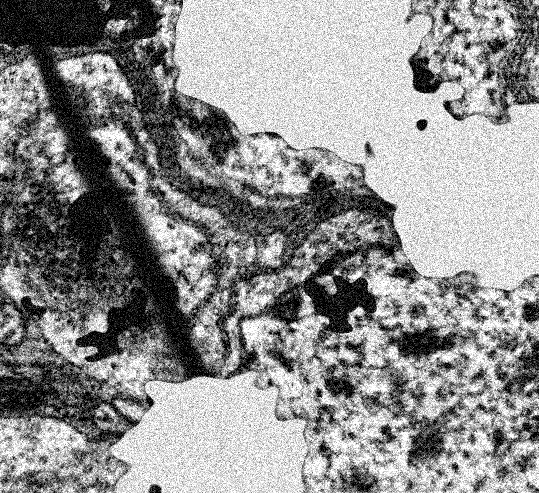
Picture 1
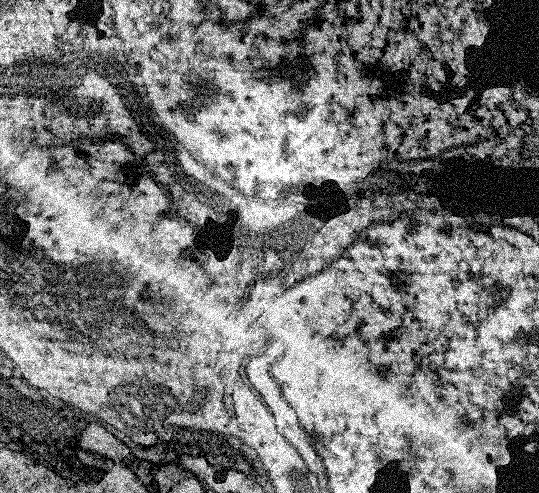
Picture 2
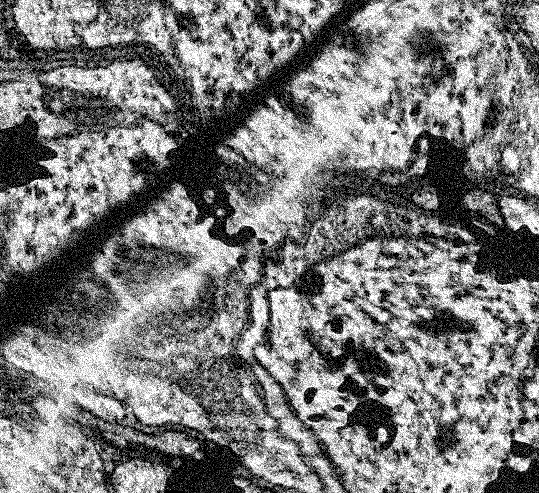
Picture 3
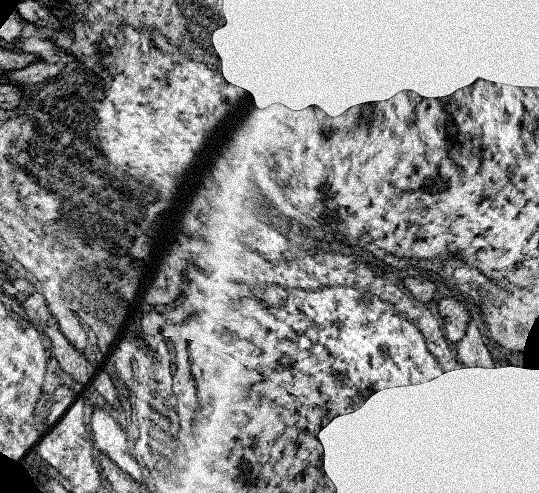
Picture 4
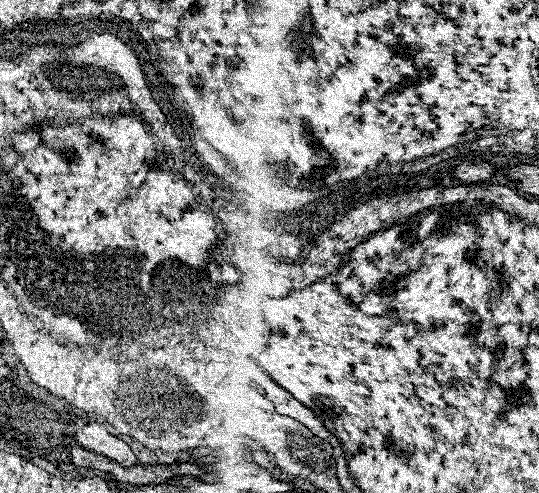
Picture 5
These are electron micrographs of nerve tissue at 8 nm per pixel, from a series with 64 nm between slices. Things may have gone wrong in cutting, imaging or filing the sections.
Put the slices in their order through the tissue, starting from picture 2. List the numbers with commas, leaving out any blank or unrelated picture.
2, 5, 4, 1, 3

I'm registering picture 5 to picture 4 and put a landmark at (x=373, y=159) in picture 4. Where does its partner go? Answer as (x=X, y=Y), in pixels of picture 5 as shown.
(x=333, y=89)

